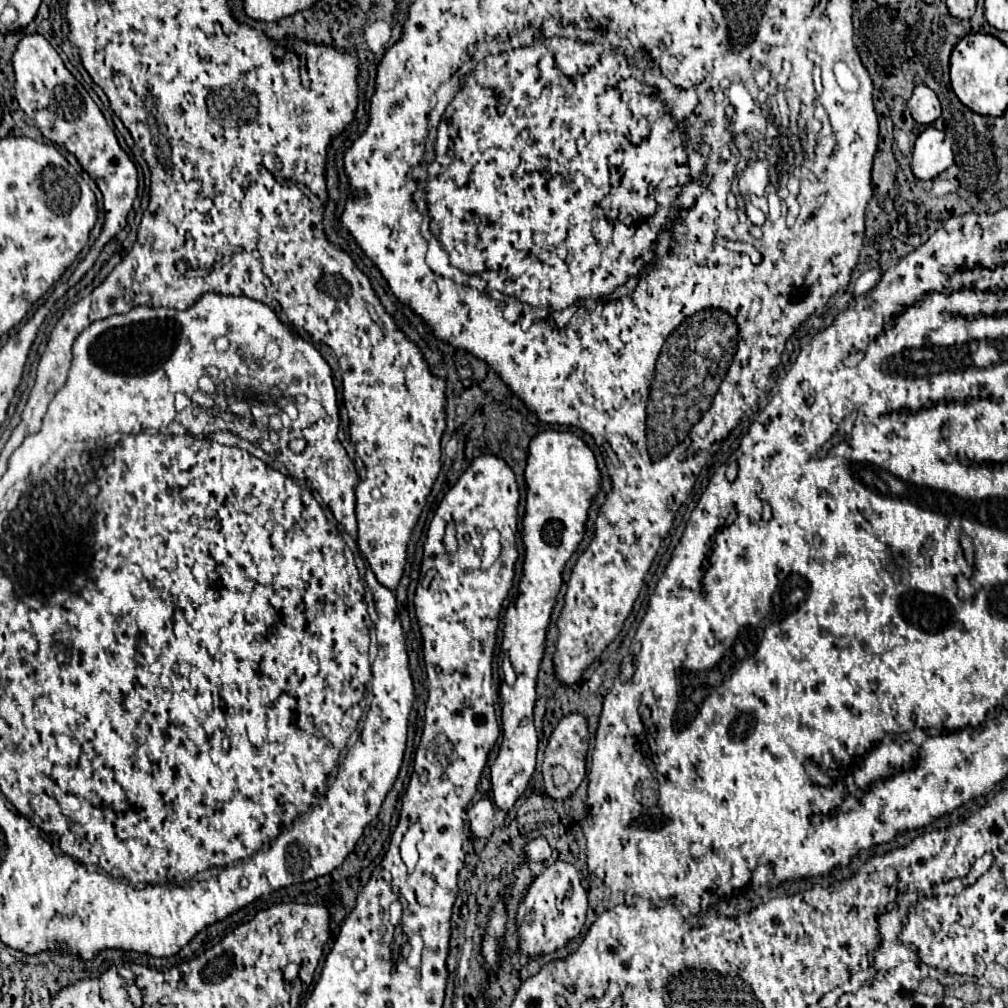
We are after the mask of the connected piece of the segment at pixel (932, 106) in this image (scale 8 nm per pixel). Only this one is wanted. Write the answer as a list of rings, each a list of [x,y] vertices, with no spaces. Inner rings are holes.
[[[919,84],[909,100],[909,108],[911,108],[911,116],[915,122],[919,124],[933,124],[939,116],[941,116],[941,106],[939,100],[935,96],[935,92],[923,84]]]

